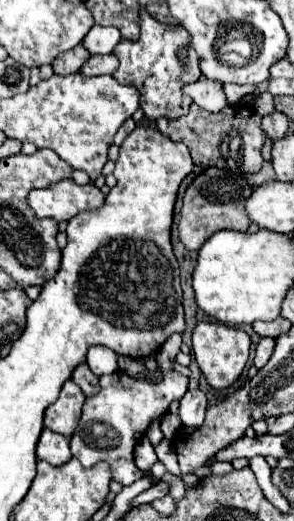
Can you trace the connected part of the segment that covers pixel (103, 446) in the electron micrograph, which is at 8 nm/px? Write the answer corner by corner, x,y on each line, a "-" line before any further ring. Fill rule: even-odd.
123,371
101,377
101,391
89,397
83,405
81,421
69,441
71,455
81,461
83,467
91,467
97,461
107,461
113,469
113,479
121,485
131,485
141,479
145,473
135,465
133,451
141,437
145,435
149,423
167,413
173,399
181,399
187,391
189,377
175,371
163,373
157,383
147,379
133,379

